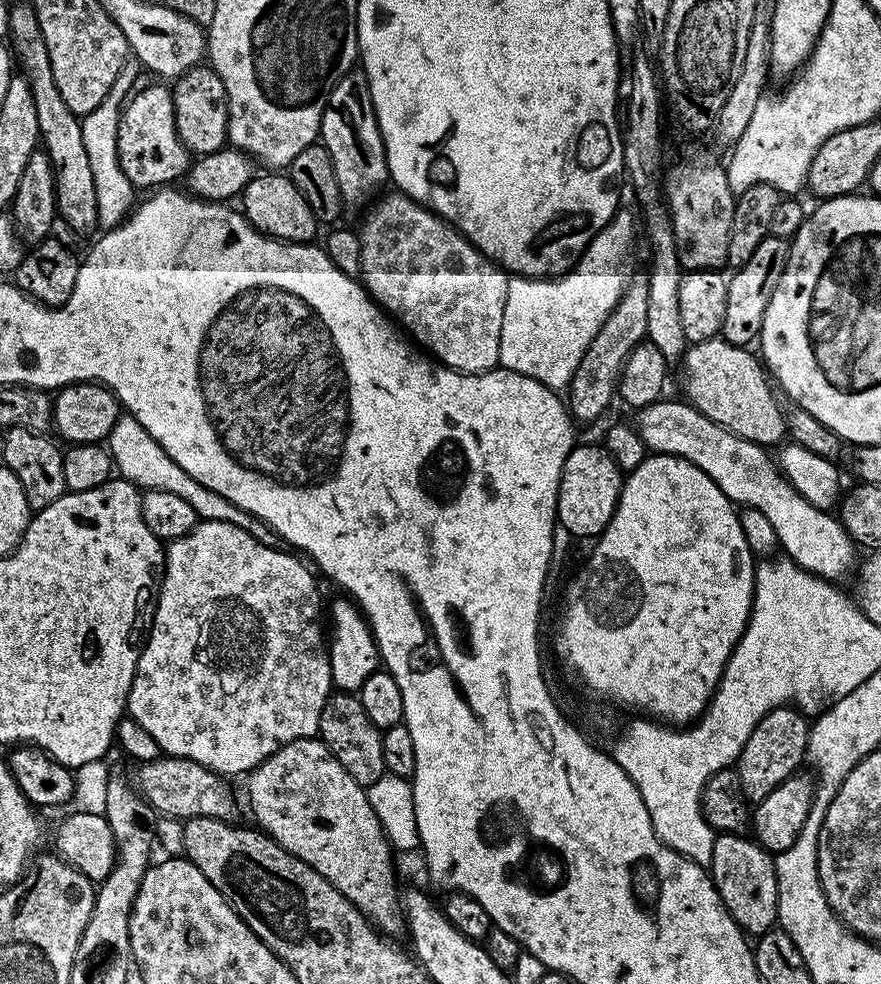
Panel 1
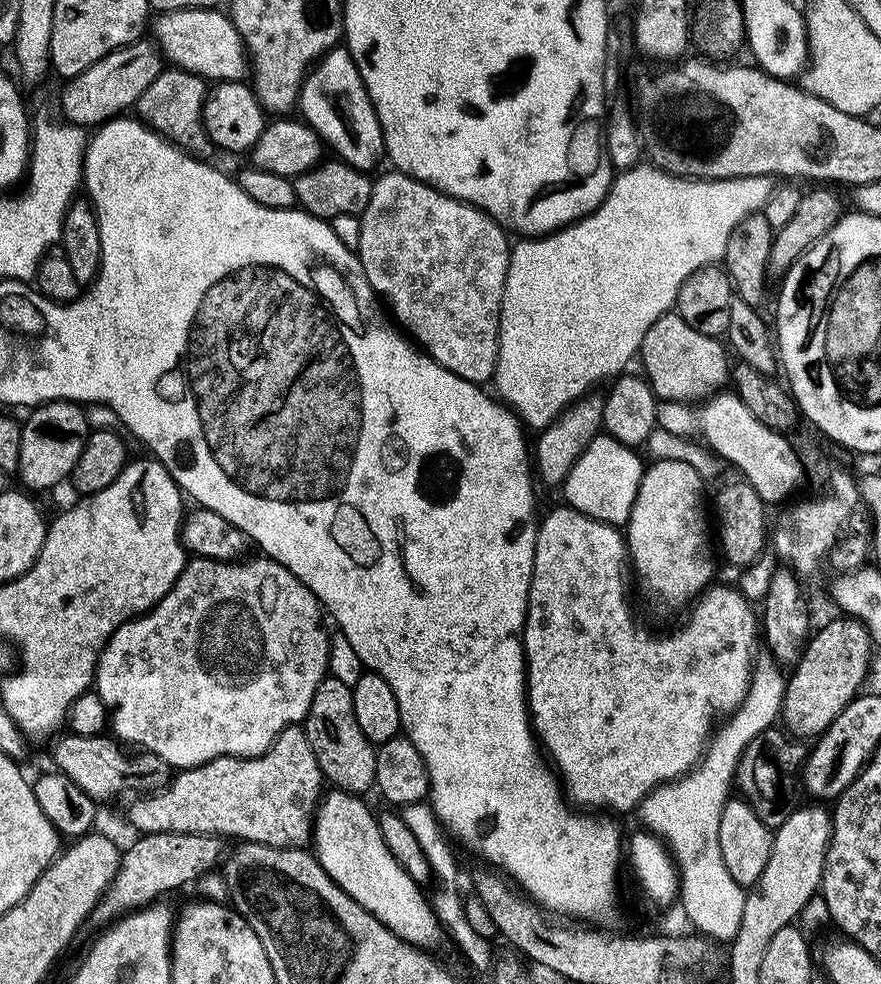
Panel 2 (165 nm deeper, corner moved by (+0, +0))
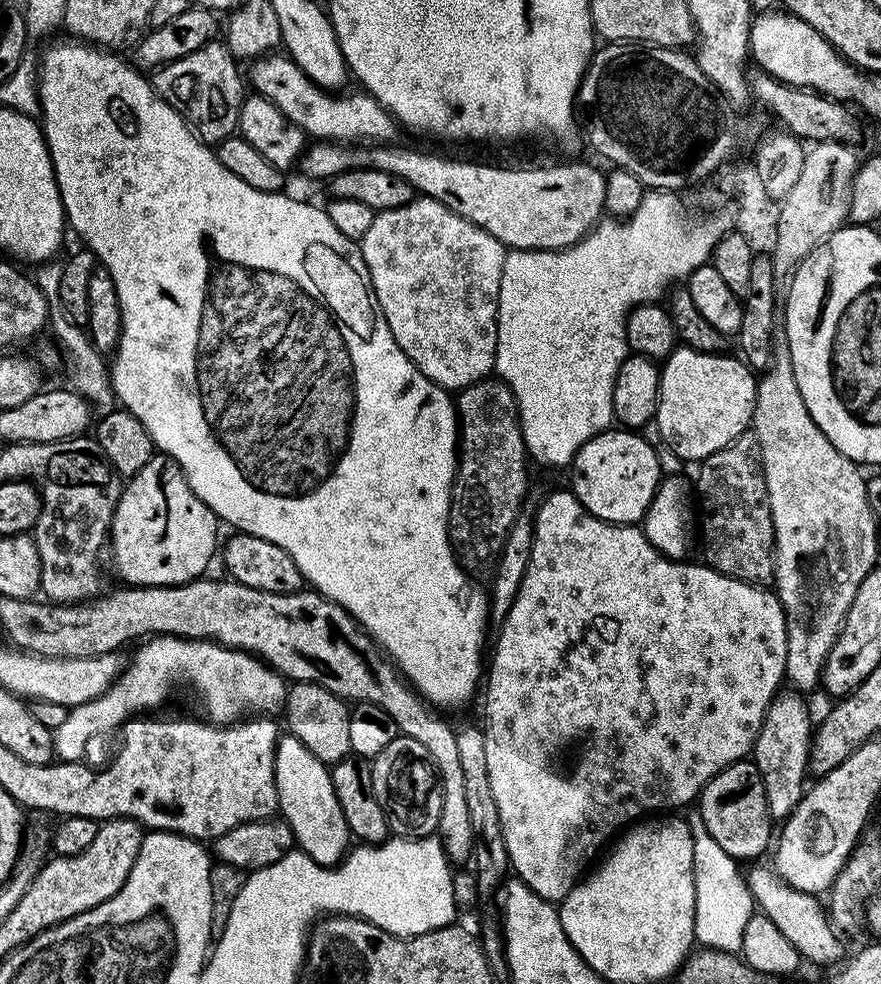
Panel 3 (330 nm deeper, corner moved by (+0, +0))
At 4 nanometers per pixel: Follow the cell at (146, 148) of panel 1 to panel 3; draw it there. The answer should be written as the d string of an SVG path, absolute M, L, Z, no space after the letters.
M215 38L185 57L157 67L151 77L152 87L205 144L215 146L240 126L240 108L245 102L246 91L236 67L238 61L227 43Z

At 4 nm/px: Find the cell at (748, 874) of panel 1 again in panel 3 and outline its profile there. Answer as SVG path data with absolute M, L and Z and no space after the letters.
M745 758L726 766L700 791L698 819L706 826L710 838L738 862L752 860L769 851L774 840L774 821L766 806L766 790L751 759Z

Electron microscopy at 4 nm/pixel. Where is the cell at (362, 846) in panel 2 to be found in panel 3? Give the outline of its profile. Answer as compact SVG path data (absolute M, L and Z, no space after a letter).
M284 734L276 742L274 778L278 812L292 827L295 847L321 866L339 864L349 851L350 833L346 818L342 818L342 806L338 806L338 796L334 794L329 765L314 758L314 754L310 754L296 736Z

